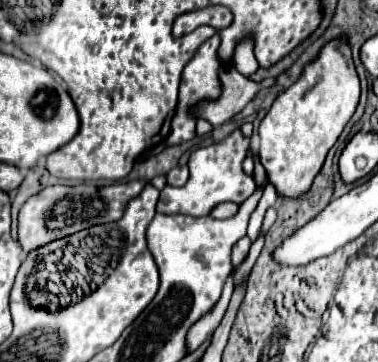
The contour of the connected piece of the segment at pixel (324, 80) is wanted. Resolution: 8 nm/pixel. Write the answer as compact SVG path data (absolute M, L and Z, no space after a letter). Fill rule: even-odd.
M348 39L328 41L316 59L300 73L298 81L280 93L260 123L260 161L278 195L300 195L310 189L330 147L338 141L346 123L356 111L360 97L360 79L354 67Z

